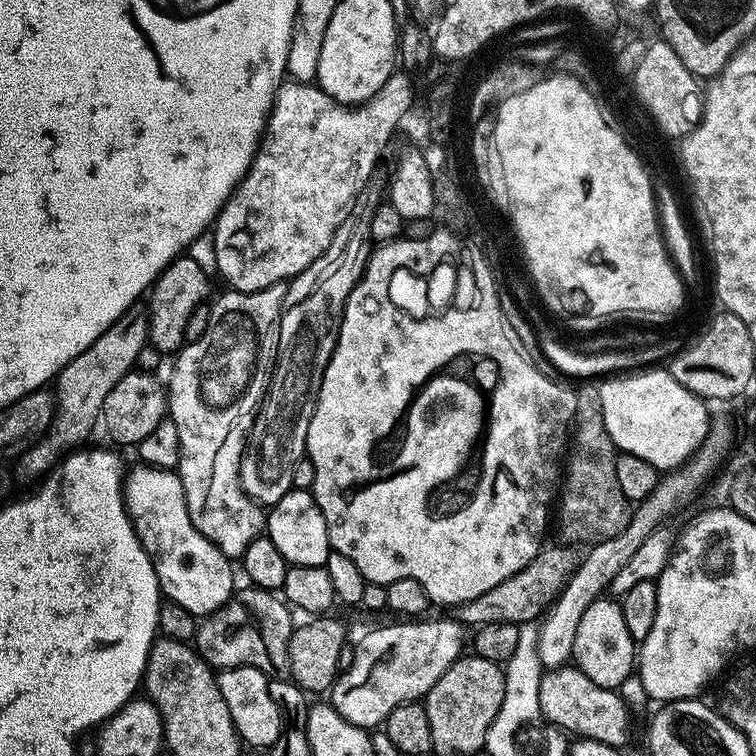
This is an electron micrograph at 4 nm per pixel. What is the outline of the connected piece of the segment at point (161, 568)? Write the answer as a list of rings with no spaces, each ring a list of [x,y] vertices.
[[[139,466],[127,475],[125,503],[136,527],[142,546],[156,571],[161,593],[171,603],[190,610],[197,618],[217,612],[227,600],[233,599],[233,561],[210,538],[206,538],[190,520],[186,494],[175,471],[166,468]]]

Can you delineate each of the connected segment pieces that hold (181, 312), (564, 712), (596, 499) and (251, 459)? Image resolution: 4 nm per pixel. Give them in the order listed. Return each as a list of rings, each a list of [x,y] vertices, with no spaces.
[[[186,254],[180,256],[170,266],[166,266],[164,273],[156,279],[150,289],[152,300],[150,299],[148,338],[151,347],[156,348],[162,354],[179,353],[186,343],[184,339],[186,321],[190,319],[190,314],[194,314],[199,304],[209,299],[208,291],[211,290],[212,284],[208,280],[211,280],[209,273],[203,272],[198,262],[194,262],[194,258]]]
[[[575,666],[554,668],[545,671],[540,683],[540,714],[545,721],[548,719],[549,725],[565,733],[573,732],[573,737],[597,740],[609,744],[611,748],[623,749],[632,732],[632,716],[620,694],[610,688],[594,686],[594,682],[590,682],[590,678],[586,678],[586,674],[582,674]]]
[[[595,383],[592,384],[576,392],[574,431],[570,436],[570,451],[566,456],[566,475],[563,477],[562,487],[558,492],[560,532],[565,536],[561,537],[572,546],[591,546],[606,542],[622,534],[630,519],[630,501],[626,498],[626,494],[622,494],[622,485],[618,482],[618,466],[616,465],[618,449],[610,438],[610,430],[606,430],[606,422],[602,418],[600,389]]]
[[[356,214],[338,226],[330,246],[306,270],[293,276],[288,284],[288,293],[284,296],[284,313],[280,316],[280,337],[278,338],[278,354],[276,366],[272,369],[272,378],[268,381],[268,391],[252,422],[252,430],[246,440],[246,451],[240,459],[240,485],[249,499],[261,506],[277,504],[286,493],[293,491],[292,479],[294,466],[305,459],[306,430],[310,430],[310,418],[314,418],[318,390],[322,386],[322,378],[330,358],[334,354],[334,346],[340,333],[340,316],[344,312],[344,303],[354,290],[354,286],[364,273],[370,255],[368,226],[365,217]]]

